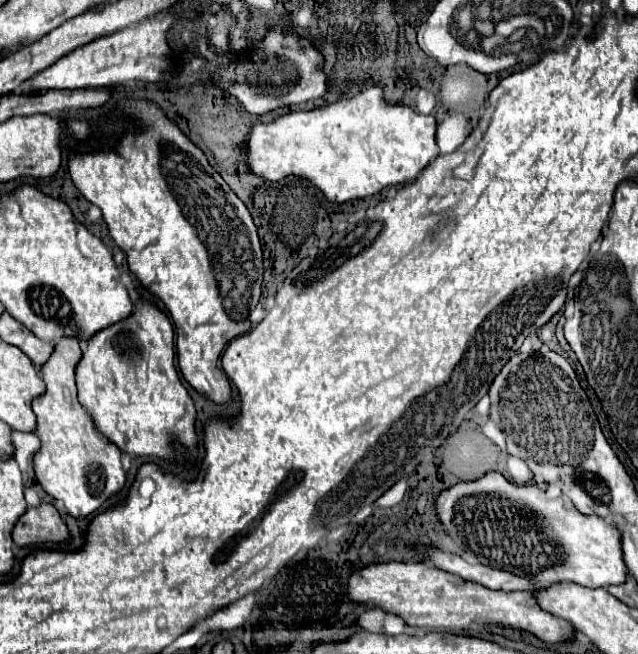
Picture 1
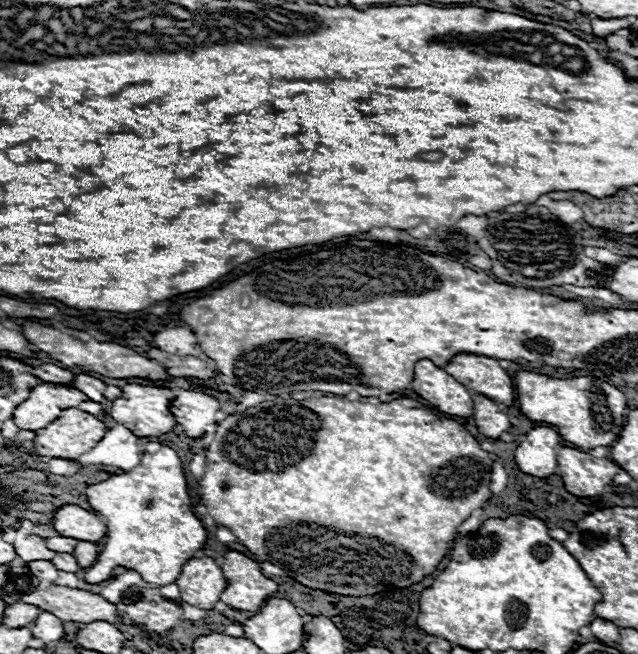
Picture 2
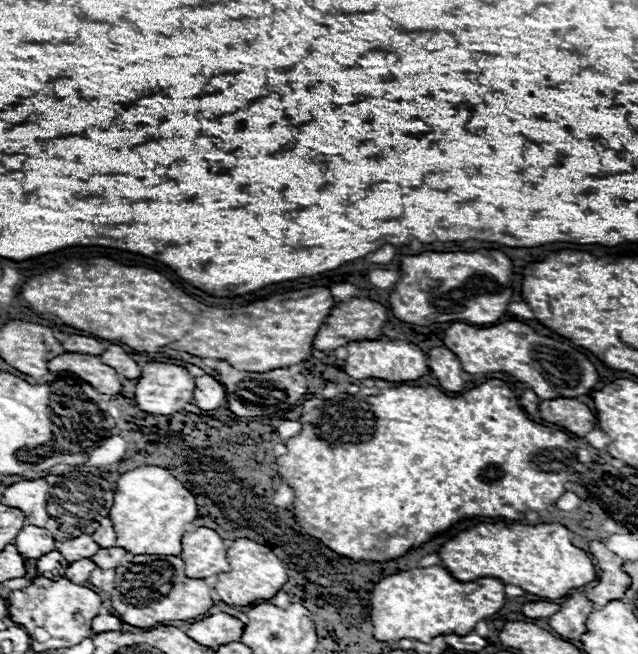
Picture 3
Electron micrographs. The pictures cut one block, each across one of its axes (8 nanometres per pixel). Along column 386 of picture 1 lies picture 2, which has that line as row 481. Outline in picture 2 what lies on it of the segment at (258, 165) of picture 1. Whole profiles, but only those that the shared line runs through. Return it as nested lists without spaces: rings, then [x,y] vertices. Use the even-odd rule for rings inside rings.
[[[160,446],[156,452],[144,452],[136,468],[88,486],[86,496],[90,506],[108,526],[104,550],[92,568],[86,570],[86,582],[90,584],[108,580],[114,566],[136,570],[154,586],[172,584],[178,580],[186,560],[206,544],[206,530],[192,512],[182,460],[170,446]],[[144,500],[147,504],[152,500],[154,506],[144,508]]]

